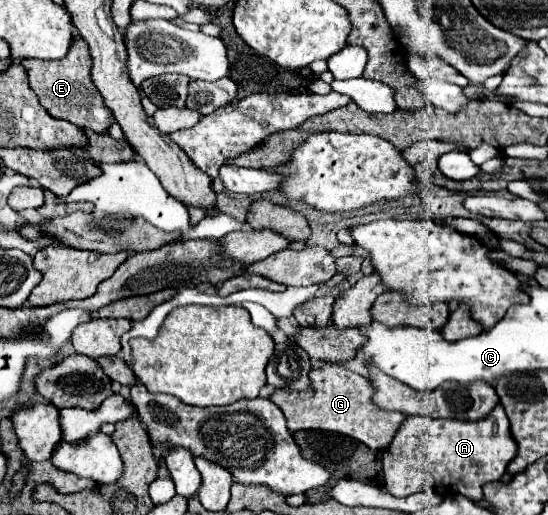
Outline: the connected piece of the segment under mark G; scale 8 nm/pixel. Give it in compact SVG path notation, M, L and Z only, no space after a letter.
M324 364L318 370L312 370L312 390L308 394L296 394L294 390L276 390L270 400L284 412L288 420L288 430L328 430L338 432L358 442L366 444L370 450L386 450L406 414L388 412L374 404L374 388L368 378L344 368L342 364Z

